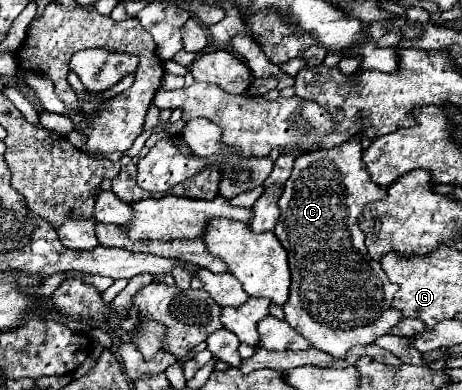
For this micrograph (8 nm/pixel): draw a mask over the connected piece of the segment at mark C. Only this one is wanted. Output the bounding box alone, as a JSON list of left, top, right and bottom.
[275,134,403,358]

